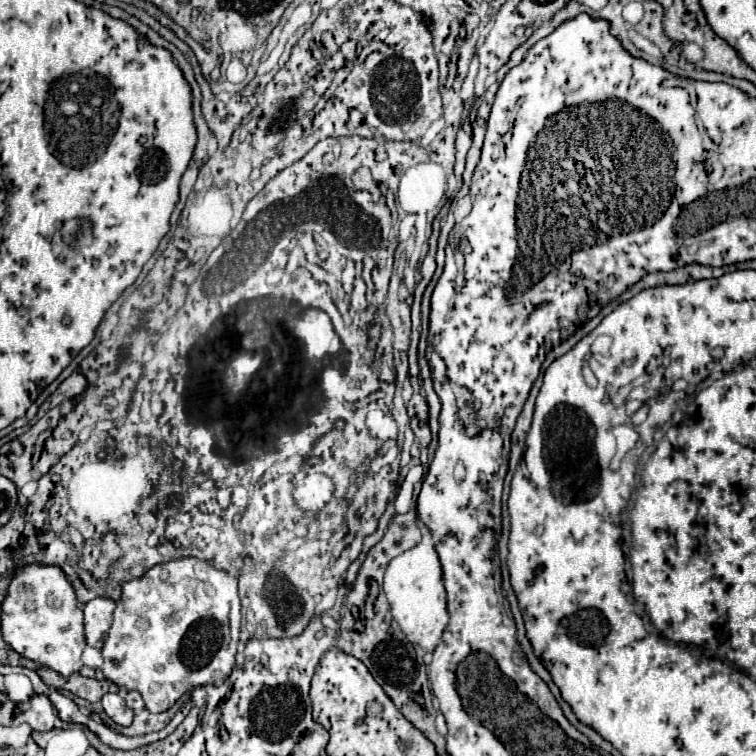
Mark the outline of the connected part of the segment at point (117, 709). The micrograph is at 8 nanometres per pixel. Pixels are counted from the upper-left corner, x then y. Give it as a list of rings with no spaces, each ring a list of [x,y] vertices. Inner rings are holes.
[[[105,694],[101,698],[101,706],[105,714],[119,726],[131,726],[133,722],[133,712],[125,706],[123,694]]]

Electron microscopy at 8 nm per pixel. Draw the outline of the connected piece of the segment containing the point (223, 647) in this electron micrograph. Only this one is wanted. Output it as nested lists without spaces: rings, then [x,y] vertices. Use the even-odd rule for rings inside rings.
[[[199,558],[171,560],[167,564],[153,566],[141,578],[125,582],[123,584],[123,596],[117,602],[117,608],[115,608],[113,626],[111,626],[109,636],[105,640],[105,646],[103,646],[103,666],[101,666],[103,676],[109,682],[113,682],[115,686],[119,686],[119,690],[123,690],[123,692],[137,690],[143,696],[145,706],[147,706],[149,712],[165,712],[165,710],[169,710],[185,692],[189,692],[189,690],[193,690],[197,686],[207,686],[207,684],[219,686],[219,684],[223,684],[227,680],[227,676],[231,674],[233,666],[235,666],[235,652],[229,650],[229,642],[231,642],[231,618],[229,618],[229,614],[231,614],[231,608],[233,608],[233,600],[239,600],[239,596],[237,596],[237,580],[233,576],[229,576],[227,572],[223,572],[223,570],[213,568],[211,562],[205,562],[205,560],[199,560]]]

